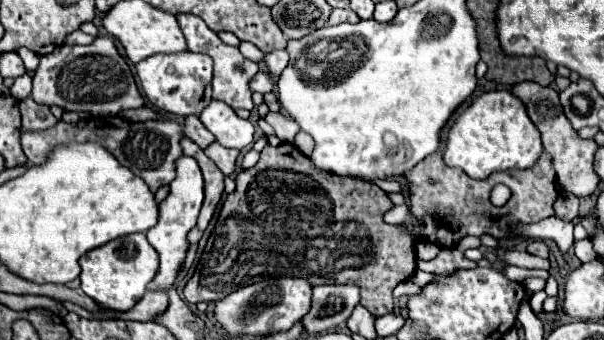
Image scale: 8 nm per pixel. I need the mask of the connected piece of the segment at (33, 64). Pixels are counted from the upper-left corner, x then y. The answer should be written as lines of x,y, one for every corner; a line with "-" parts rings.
19,48
19,50
17,50
17,54
19,54
19,56
21,56
21,60
25,62
27,72
29,72
29,74
33,74
33,72
37,70
37,66
39,66
39,56
35,56
31,50
25,50
25,48

